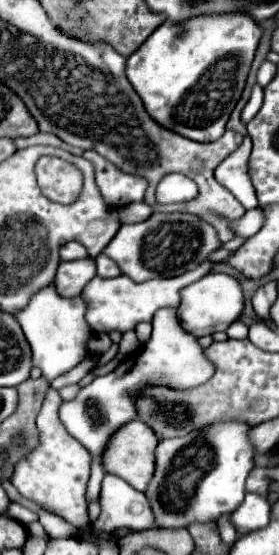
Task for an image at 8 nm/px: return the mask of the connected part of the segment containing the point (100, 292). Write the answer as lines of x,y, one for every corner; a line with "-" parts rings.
202,263
194,273
184,273
174,279
156,279
148,283
134,283
130,277
120,275
114,279
94,277
86,287
82,297
88,301
86,321
96,333
110,333
110,331
132,331
142,321
152,321
152,315
162,307
178,307
180,305
180,291
190,283
198,281
212,269
212,263

